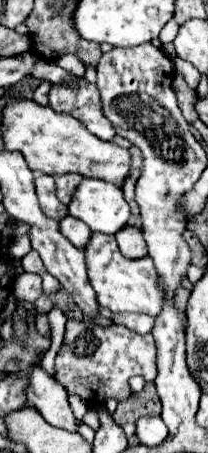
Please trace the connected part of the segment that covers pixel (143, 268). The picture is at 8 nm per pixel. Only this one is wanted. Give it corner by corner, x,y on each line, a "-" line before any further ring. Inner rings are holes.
93,233
89,245
85,245
85,263
89,281
97,293
97,301
101,307
111,313
147,313
157,317
163,307
163,293
157,287
157,273
151,257
143,259
127,259
117,249
117,241
113,235

